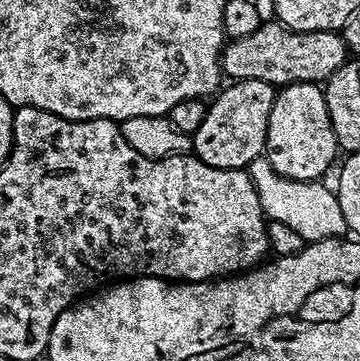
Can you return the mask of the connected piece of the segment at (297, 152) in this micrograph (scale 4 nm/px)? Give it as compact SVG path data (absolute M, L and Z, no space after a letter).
M298 83L285 85L277 92L274 107L270 107L270 123L268 124L268 144L266 156L274 171L283 177L299 181L314 181L323 178L323 173L337 160L338 146L334 127L330 123L330 111L326 111L326 99L323 88L316 83Z

